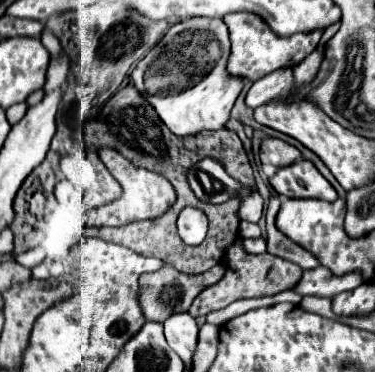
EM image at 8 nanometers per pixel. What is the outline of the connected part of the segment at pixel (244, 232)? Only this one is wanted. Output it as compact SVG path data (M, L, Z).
M241 221L239 225L239 235L245 239L257 239L261 237L261 229L257 223L249 223L249 221Z

